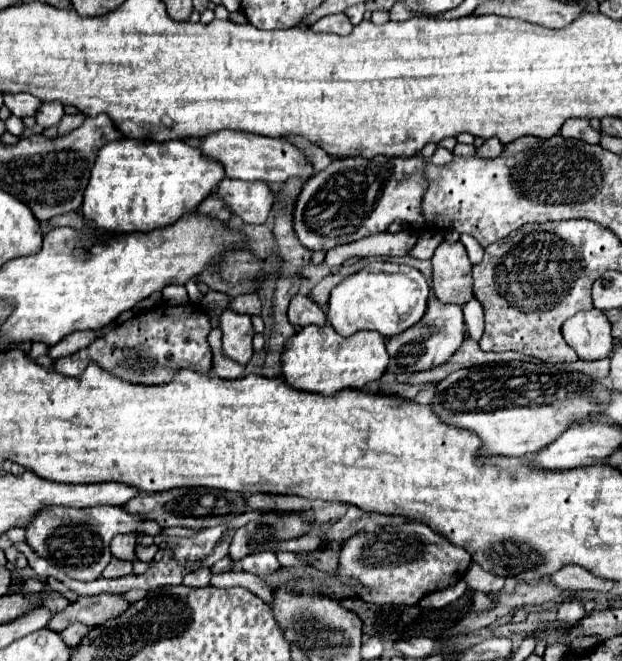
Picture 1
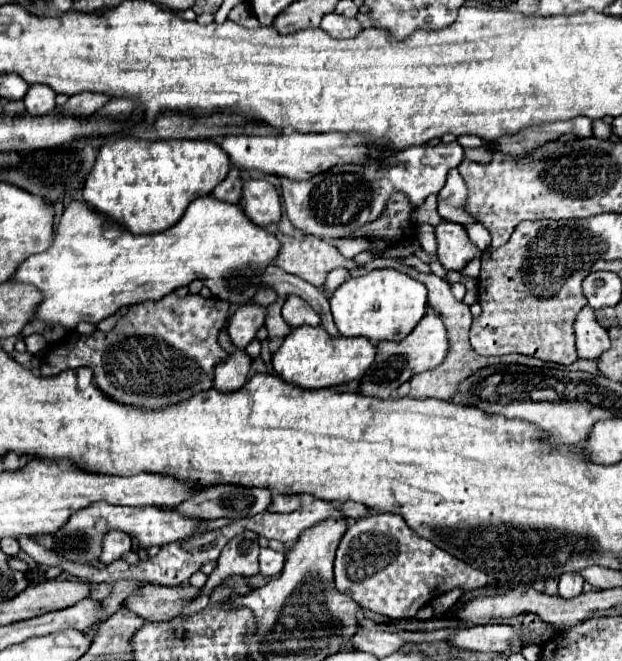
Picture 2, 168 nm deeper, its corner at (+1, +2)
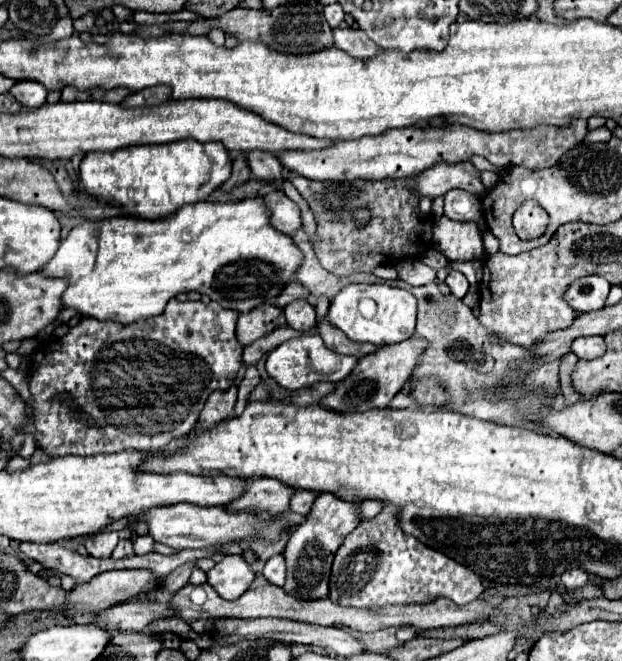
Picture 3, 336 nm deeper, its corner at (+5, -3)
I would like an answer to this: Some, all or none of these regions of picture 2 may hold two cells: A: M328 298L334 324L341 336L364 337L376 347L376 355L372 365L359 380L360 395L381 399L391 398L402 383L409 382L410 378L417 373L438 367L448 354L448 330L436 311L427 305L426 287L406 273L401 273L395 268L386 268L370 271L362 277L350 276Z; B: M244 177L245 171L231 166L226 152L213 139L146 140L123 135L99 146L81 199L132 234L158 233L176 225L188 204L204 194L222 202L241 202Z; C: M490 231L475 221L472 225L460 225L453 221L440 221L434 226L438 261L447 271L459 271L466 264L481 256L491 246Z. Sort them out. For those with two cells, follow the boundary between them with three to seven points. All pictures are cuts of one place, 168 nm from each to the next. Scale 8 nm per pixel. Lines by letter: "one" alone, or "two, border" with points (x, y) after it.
A: two, border (428, 307), (423, 317), (404, 338), (396, 341), (384, 339), (375, 344)
B: two, border (231, 166), (226, 176), (211, 193)
C: two, border (465, 226), (467, 237), (481, 251)

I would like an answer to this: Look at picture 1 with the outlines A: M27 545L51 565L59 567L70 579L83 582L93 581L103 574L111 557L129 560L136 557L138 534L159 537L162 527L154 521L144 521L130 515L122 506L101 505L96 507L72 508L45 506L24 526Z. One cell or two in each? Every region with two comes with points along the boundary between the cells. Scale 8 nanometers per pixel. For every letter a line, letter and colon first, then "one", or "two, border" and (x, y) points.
A: two, border (138, 533), (136, 531), (118, 533), (109, 543), (109, 553), (111, 556)

